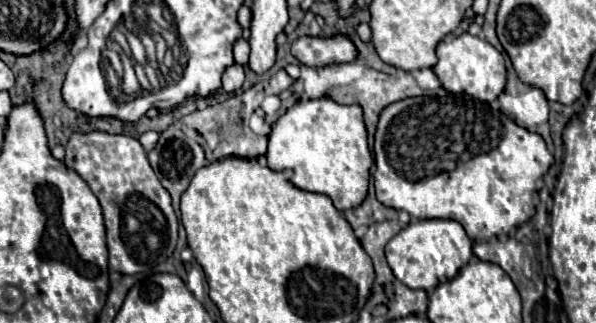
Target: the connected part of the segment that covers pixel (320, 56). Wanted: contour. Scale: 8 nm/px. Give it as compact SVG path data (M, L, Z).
M347 35L331 37L299 37L291 47L293 57L307 67L329 67L339 63L351 63L359 57L355 43Z

